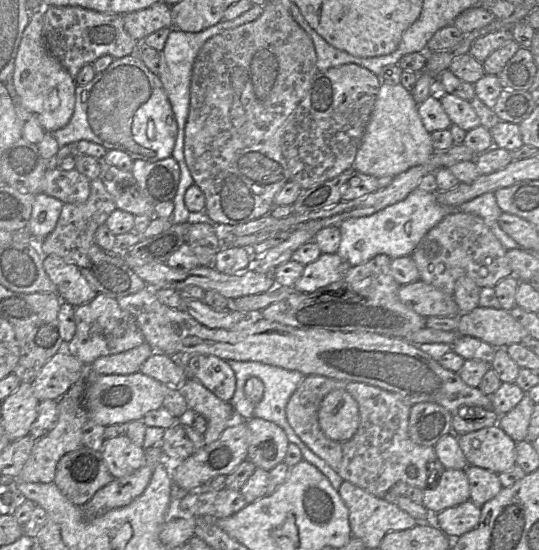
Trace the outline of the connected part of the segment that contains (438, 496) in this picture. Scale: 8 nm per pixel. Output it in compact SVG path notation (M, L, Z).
M447 469L434 487L423 490L423 506L437 514L470 500L470 484L465 470Z

